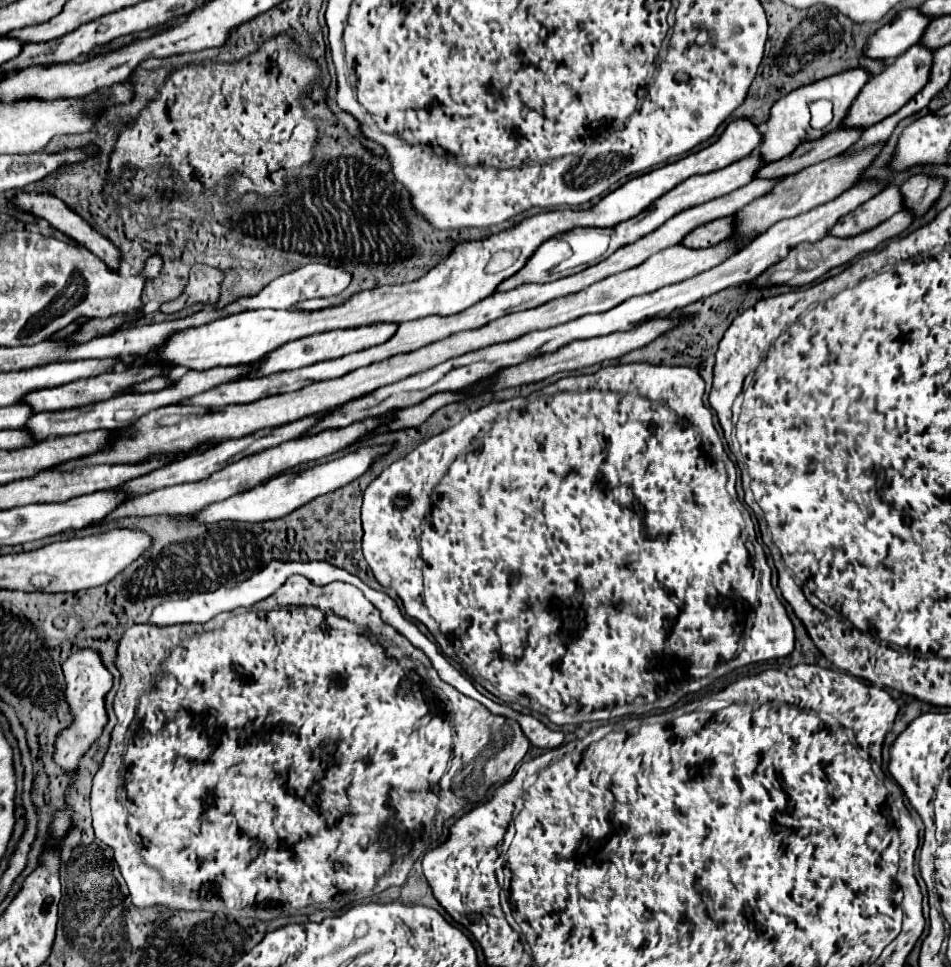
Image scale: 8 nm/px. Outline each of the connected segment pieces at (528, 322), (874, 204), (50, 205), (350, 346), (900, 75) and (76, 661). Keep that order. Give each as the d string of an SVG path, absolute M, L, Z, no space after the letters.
M729 237L713 247L707 249L689 249L685 245L673 245L667 247L659 253L655 253L653 257L649 257L647 261L643 261L641 265L615 273L611 277L605 277L597 283L593 283L591 287L579 291L579 293L571 293L559 299L551 299L549 303L543 303L541 307L533 307L533 309L525 309L525 311L517 311L517 313L509 313L505 317L499 317L479 329L469 329L469 331L459 331L453 333L441 341L429 343L417 351L411 353L401 353L401 355L393 355L389 359L371 363L367 367L361 367L357 371L351 371L343 377L337 379L327 379L327 381L319 381L319 383L311 383L299 391L291 391L291 393L281 393L281 395L269 395L265 399L257 399L253 403L245 403L245 405L227 405L221 409L207 409L207 407L199 407L199 405L169 405L169 407L161 407L161 411L151 411L149 415L143 415L137 423L133 423L133 429L137 431L137 435L123 439L121 443L117 443L117 447L109 447L109 451L99 451L97 455L89 455L89 459L75 459L75 463L65 463L57 469L69 469L69 467L83 467L83 465L99 465L99 463L107 463L107 465L115 465L115 463L137 463L137 461L145 461L155 453L187 453L191 449L195 449L197 445L211 441L211 443L221 443L221 441L229 441L229 439L239 439L245 437L257 429L263 427L277 427L277 425L285 425L293 419L301 419L305 415L313 415L317 411L325 411L329 407L337 407L343 405L345 401L363 397L367 393L373 393L375 389L383 387L383 385L391 385L395 381L401 381L409 375L427 371L439 363L445 363L447 359L465 355L469 351L477 351L495 343L503 343L503 341L513 341L525 333L537 331L537 329L549 329L567 321L573 321L577 317L583 317L587 313L603 313L613 309L617 303L623 303L625 299L633 297L633 295L643 295L649 291L657 291L669 283L677 283L681 279L689 279L693 275L699 275L711 267L717 267L719 263L727 261L729 257L733 257L735 253L739 253L745 243L749 243L749 239L745 237Z
M887 187L885 191L881 191L873 199L865 201L855 211L843 215L837 221L837 225L833 227L833 231L829 231L829 235L835 235L835 237L859 235L861 231L867 231L867 229L887 221L889 217L893 217L897 211L903 209L903 205L905 203L903 203L901 189L899 187Z
M21 193L13 201L17 203L19 209L47 219L55 229L63 231L65 235L85 245L89 251L101 257L111 269L119 269L119 261L121 261L119 249L109 239L93 231L89 223L85 223L79 215L75 215L61 199L41 193Z
M379 323L379 325L369 325L369 327L357 327L357 329L327 331L321 335L297 339L293 343L287 343L285 347L279 347L277 351L273 351L273 355L265 355L265 359L269 359L269 363L265 363L265 371L261 371L261 375L271 375L277 371L289 371L289 369L307 367L307 365L327 361L327 359L337 359L341 355L349 355L353 351L361 351L365 347L373 347L377 343L383 343L385 339L389 339L389 335L393 335L393 331L397 331L395 323Z
M917 43L903 55L895 57L895 61L883 73L871 77L869 83L865 85L865 89L861 89L861 95L855 99L853 109L849 109L849 115L845 117L845 123L849 123L849 127L865 127L867 129L869 125L879 123L883 117L901 109L929 81L929 71L933 67L933 53L935 53L933 49Z
M91 647L77 649L73 655L69 655L69 659L63 663L63 675L65 675L65 701L71 709L73 719L57 735L53 761L57 767L69 771L69 775L75 775L79 771L81 757L97 743L97 739L103 735L105 725L109 723L105 697L113 689L113 675L105 667L101 655Z

